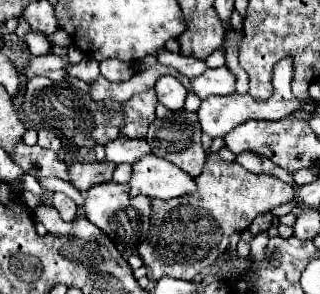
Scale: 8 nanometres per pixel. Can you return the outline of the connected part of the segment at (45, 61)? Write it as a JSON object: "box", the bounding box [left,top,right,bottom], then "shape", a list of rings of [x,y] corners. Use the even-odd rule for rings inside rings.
{"box":[26,53,68,81],"shape":[[[54,53],[50,55],[42,55],[42,57],[34,57],[32,65],[26,67],[26,75],[28,77],[48,77],[52,81],[66,81],[68,79],[68,57],[58,57]]]}

